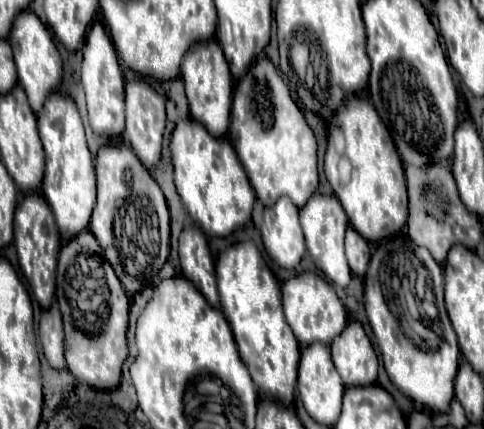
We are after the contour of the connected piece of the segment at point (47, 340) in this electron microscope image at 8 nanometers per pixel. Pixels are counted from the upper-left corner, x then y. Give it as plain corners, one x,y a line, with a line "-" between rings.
53,304
39,322
39,340
43,354
53,370
63,370
65,368
65,358
63,358
63,322
57,304

